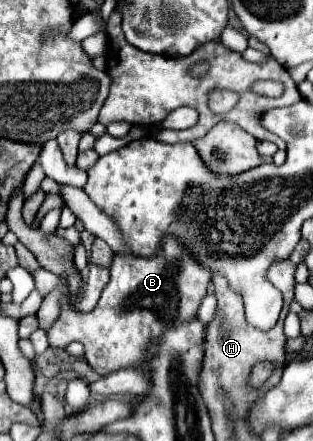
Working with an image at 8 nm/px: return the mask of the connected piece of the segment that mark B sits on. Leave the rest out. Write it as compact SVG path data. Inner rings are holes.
M165 239L161 251L151 259L115 255L111 261L111 281L103 289L95 309L89 313L79 313L71 307L69 293L55 273L37 269L31 275L41 297L59 287L63 289L59 319L47 331L49 345L65 347L71 341L83 343L85 359L99 375L145 363L149 359L149 347L157 343L165 331L197 317L199 303L203 301L203 295L207 295L207 285L211 281L211 273L199 267L175 239Z

